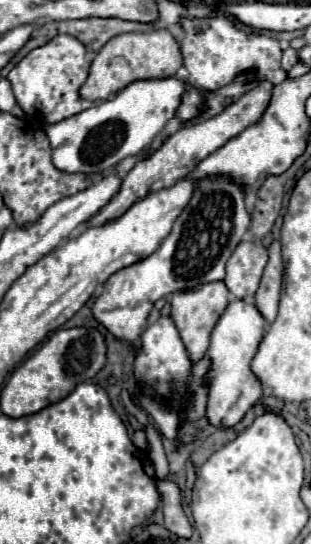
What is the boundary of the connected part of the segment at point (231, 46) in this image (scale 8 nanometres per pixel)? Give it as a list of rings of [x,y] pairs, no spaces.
[[[217,16],[211,20],[205,32],[197,32],[189,26],[189,20],[183,20],[185,36],[181,40],[181,52],[185,58],[185,66],[189,68],[189,84],[199,90],[217,90],[219,86],[227,86],[235,80],[239,72],[255,70],[259,80],[269,80],[271,84],[279,84],[287,78],[287,72],[281,68],[281,46],[277,40],[269,36],[249,36],[233,26],[229,18]]]

